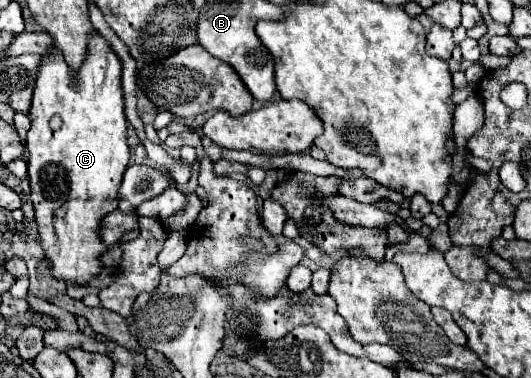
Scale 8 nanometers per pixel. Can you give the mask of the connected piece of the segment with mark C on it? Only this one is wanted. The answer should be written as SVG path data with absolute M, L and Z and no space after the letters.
M96 29L88 37L88 53L78 71L72 71L60 51L52 47L38 67L36 87L32 95L30 121L32 127L26 137L26 149L30 153L28 179L32 187L32 203L36 211L40 241L46 251L52 275L72 283L86 283L100 271L100 255L106 251L96 241L96 221L104 213L118 209L118 187L130 161L130 149L126 145L126 115L122 95L122 61L114 53L110 41Z

